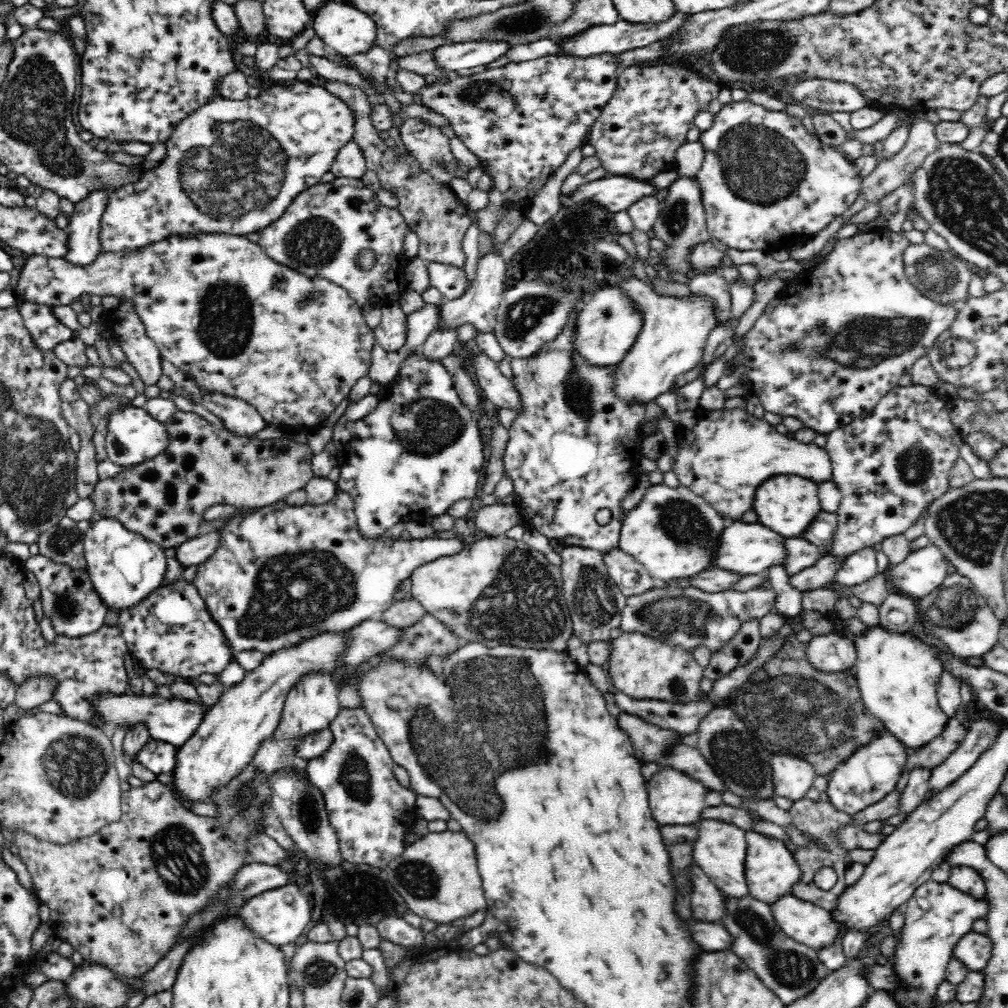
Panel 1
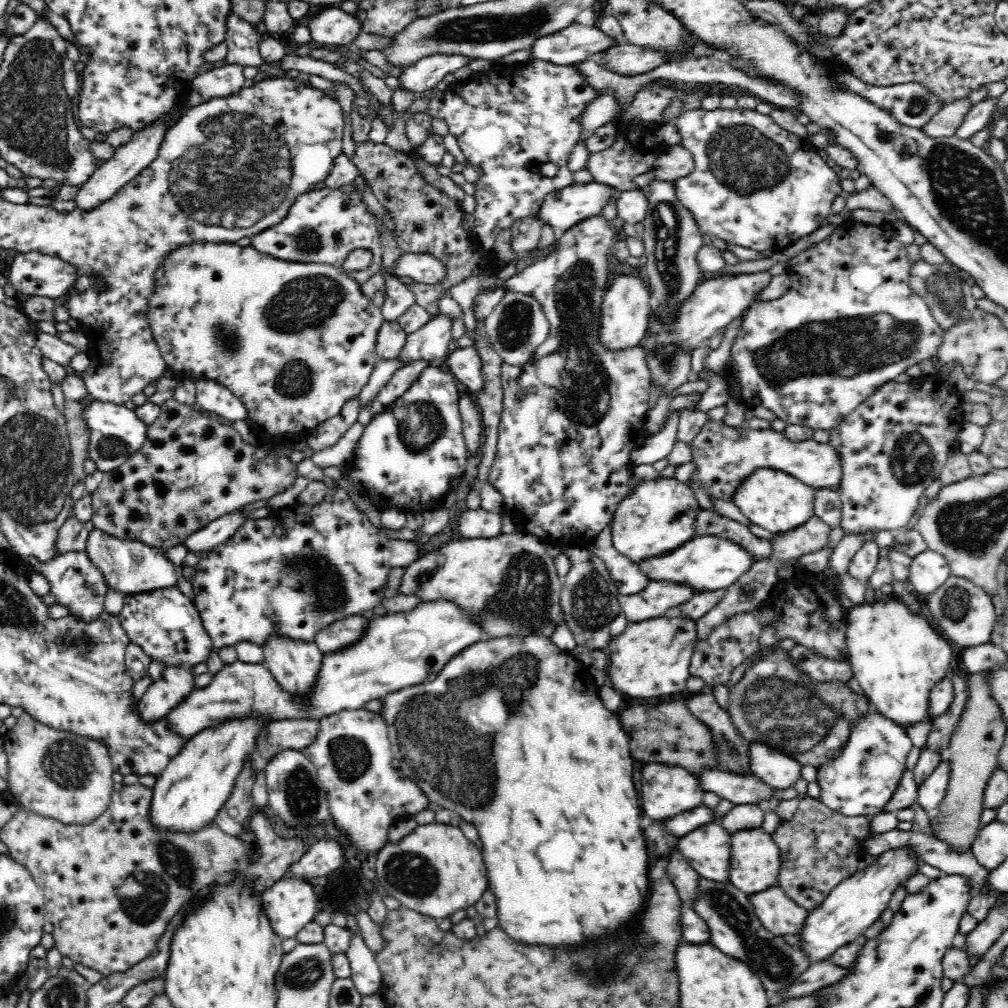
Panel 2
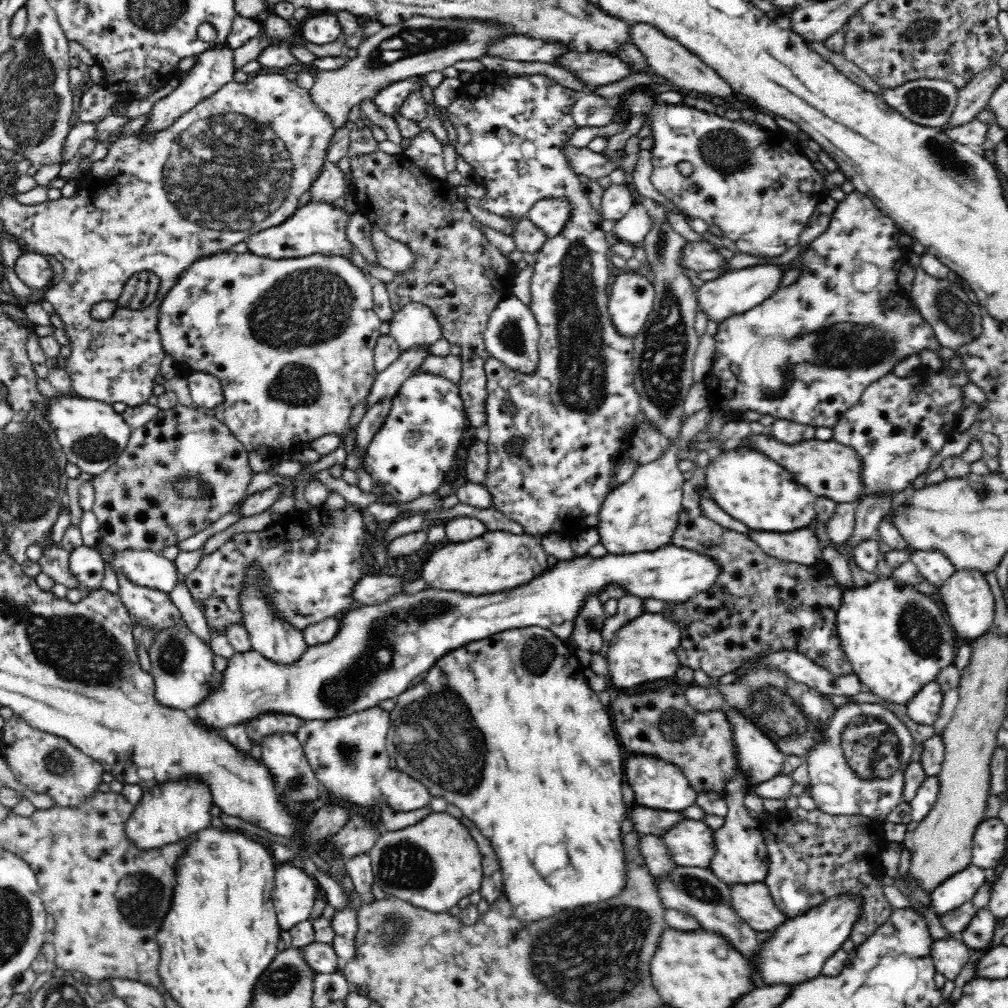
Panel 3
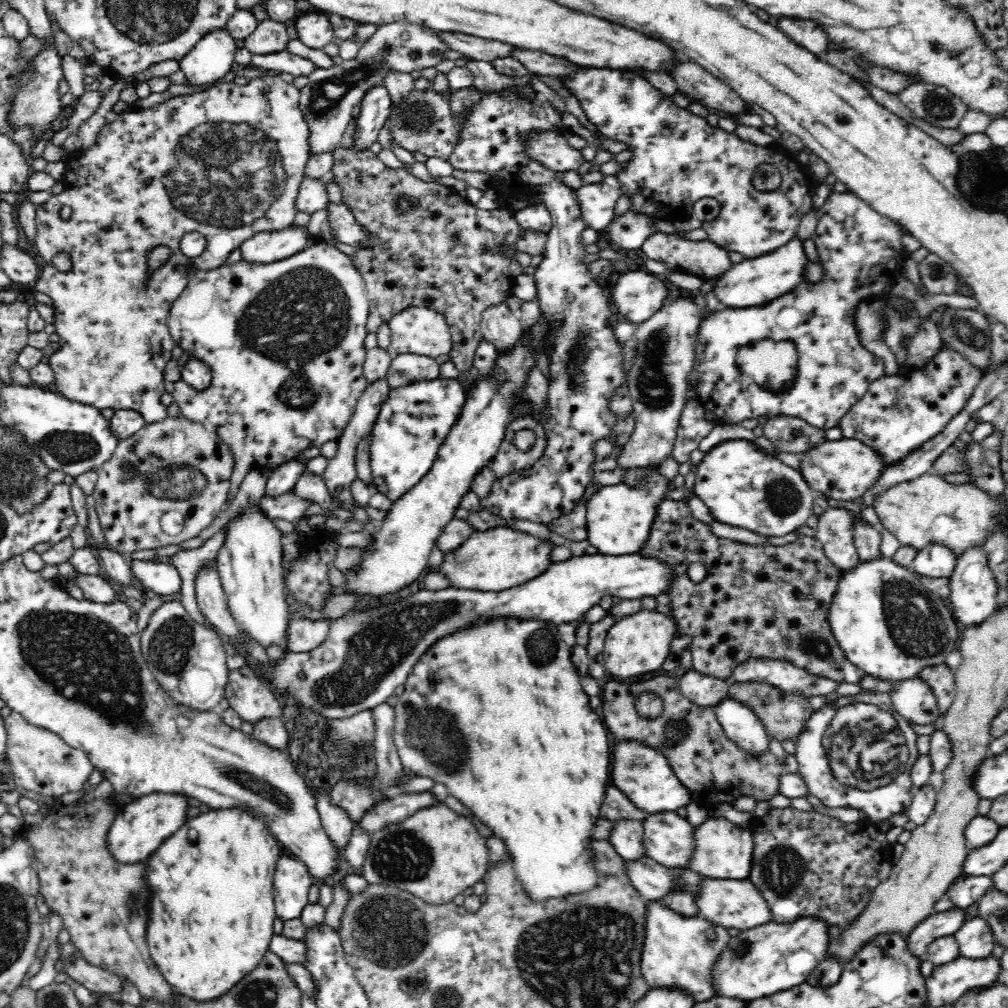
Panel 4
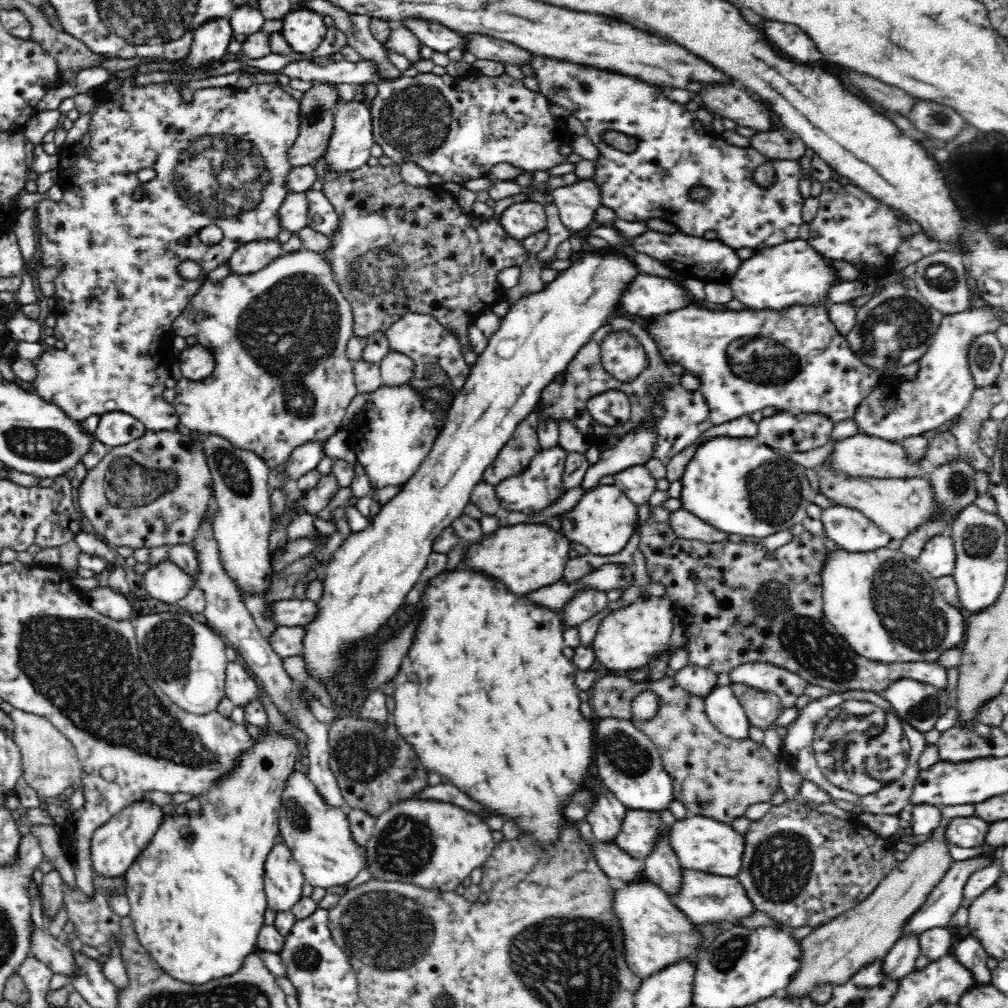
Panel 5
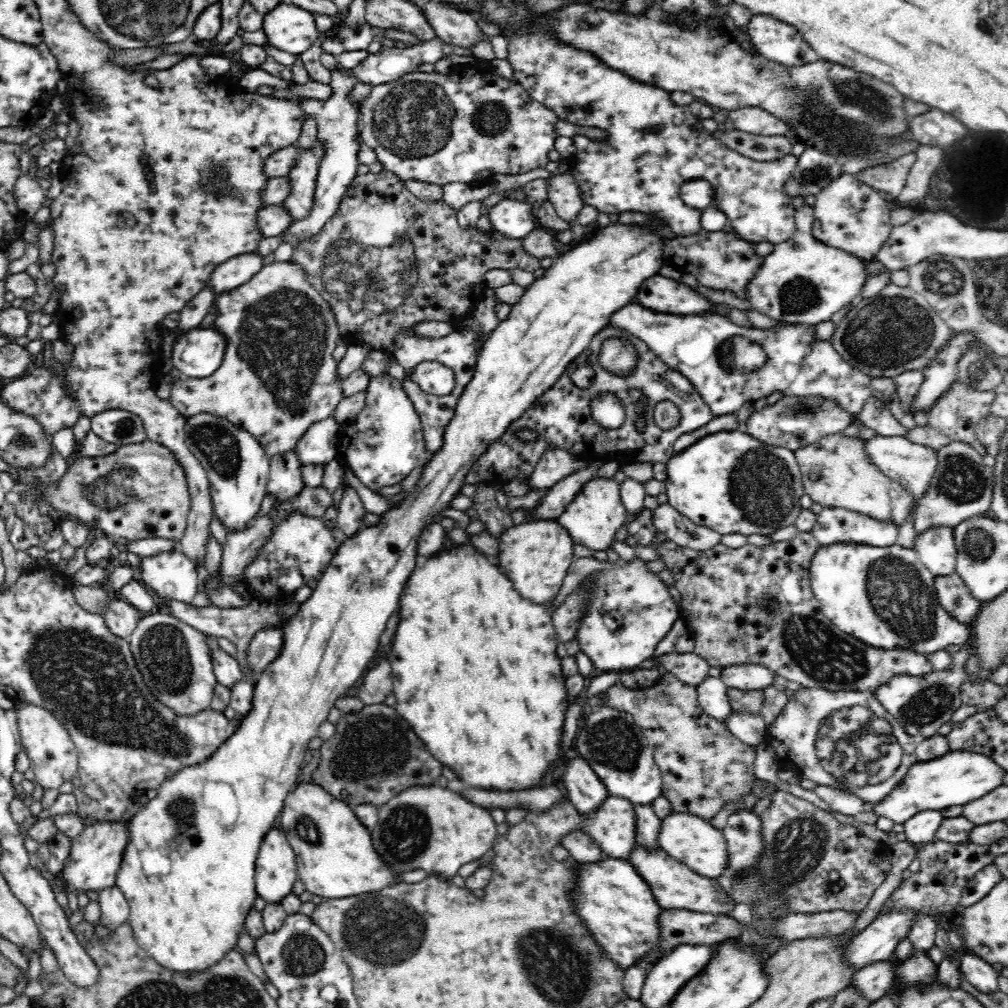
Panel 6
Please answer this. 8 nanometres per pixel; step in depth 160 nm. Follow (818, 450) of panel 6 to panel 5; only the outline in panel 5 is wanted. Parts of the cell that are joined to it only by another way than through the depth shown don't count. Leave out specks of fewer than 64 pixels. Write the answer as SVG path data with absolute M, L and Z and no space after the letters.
M831 452L824 460L812 468L818 479L818 494L824 495L835 503L834 506L844 506L858 510L866 515L876 526L887 532L893 539L906 538L914 528L918 528L935 510L932 485L924 477L919 479L883 479L871 476L848 476L836 472L831 466Z

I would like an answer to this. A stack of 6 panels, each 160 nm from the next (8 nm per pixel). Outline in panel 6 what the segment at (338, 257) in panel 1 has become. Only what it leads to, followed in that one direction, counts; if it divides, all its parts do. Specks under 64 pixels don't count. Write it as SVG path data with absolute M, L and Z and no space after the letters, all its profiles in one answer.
M256 252L238 255L219 264L204 282L214 294L214 298L229 290L246 284L262 268L262 257Z

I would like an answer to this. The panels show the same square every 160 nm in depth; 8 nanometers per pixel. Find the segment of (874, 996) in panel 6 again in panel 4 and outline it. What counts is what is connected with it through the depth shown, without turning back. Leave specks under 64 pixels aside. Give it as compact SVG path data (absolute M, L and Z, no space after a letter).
M946 910L928 916L906 937L910 953L924 959L928 944L940 936L954 935L965 924L964 915L964 910Z

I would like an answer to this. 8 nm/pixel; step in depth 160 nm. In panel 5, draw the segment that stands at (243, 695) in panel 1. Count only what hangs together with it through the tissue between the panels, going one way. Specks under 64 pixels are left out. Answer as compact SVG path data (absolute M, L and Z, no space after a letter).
M136 801L122 812L116 813L108 822L100 825L100 828L96 828L90 844L93 875L104 880L122 878L155 836L154 832L164 818L162 814L158 805Z

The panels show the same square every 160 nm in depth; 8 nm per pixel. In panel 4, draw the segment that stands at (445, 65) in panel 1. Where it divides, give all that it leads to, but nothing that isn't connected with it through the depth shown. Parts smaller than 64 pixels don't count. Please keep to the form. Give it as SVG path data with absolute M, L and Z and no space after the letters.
M372 85L362 96L360 112L354 116L354 132L352 132L352 151L368 151L377 141L378 135L384 127L386 118L393 110L393 100L388 89L382 85Z

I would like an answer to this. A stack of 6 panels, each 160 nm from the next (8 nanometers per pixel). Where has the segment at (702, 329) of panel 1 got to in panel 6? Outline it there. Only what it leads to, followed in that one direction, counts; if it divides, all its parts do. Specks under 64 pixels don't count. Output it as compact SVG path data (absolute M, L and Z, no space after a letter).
M804 204L796 209L793 219L796 230L788 240L775 244L774 250L764 257L745 298L755 310L772 320L816 326L862 298L865 280L870 277L867 261L816 240L812 234L815 220L812 207Z

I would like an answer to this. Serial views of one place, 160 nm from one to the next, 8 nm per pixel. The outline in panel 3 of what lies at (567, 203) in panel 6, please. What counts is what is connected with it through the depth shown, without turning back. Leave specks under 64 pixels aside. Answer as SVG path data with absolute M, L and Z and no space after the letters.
M611 183L603 188L598 210L602 220L620 220L634 205L631 191L632 187L629 184Z

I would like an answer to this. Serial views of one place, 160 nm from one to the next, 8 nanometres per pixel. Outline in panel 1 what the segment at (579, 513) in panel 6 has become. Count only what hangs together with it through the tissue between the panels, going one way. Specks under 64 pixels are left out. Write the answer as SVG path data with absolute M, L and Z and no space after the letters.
M664 483L652 484L646 490L642 502L625 514L620 526L618 548L644 565L650 576L654 578L655 586L660 587L668 580L690 578L704 569L710 569L710 554L714 554L716 540L726 524L727 521L716 509L685 486L679 485L672 488Z

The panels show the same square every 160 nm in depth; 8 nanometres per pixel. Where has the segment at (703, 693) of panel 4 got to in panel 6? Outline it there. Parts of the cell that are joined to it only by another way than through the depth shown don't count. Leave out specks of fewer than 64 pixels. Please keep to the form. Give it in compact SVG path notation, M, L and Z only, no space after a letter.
M675 650L650 656L647 662L652 662L653 666L661 666L684 684L693 687L708 676L708 669L711 667L705 658L695 652L680 654Z

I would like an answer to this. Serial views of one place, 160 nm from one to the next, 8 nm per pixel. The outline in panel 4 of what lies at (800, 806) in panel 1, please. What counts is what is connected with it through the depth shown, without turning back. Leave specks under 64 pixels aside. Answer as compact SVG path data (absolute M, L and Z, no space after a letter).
M791 805L786 808L772 807L764 816L752 818L750 832L754 851L747 880L756 886L770 908L772 921L777 923L814 918L837 927L848 925L864 911L872 891L888 878L894 866L893 845L884 833L878 831L876 822L868 818L844 823L815 811L797 810Z

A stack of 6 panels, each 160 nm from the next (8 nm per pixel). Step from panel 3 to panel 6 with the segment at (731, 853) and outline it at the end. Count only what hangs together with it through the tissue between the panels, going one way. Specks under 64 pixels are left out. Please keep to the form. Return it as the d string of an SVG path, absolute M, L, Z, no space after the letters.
M671 811L660 820L658 834L660 850L672 856L672 859L684 863L700 876L715 879L725 872L729 862L726 841L722 831L712 827L705 819L688 812Z

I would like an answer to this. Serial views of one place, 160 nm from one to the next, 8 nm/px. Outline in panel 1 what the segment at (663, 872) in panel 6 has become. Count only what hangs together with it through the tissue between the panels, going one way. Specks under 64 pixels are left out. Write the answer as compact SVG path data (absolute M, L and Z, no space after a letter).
M784 894L770 904L776 924L786 933L810 948L824 948L840 936L831 912L792 894Z

